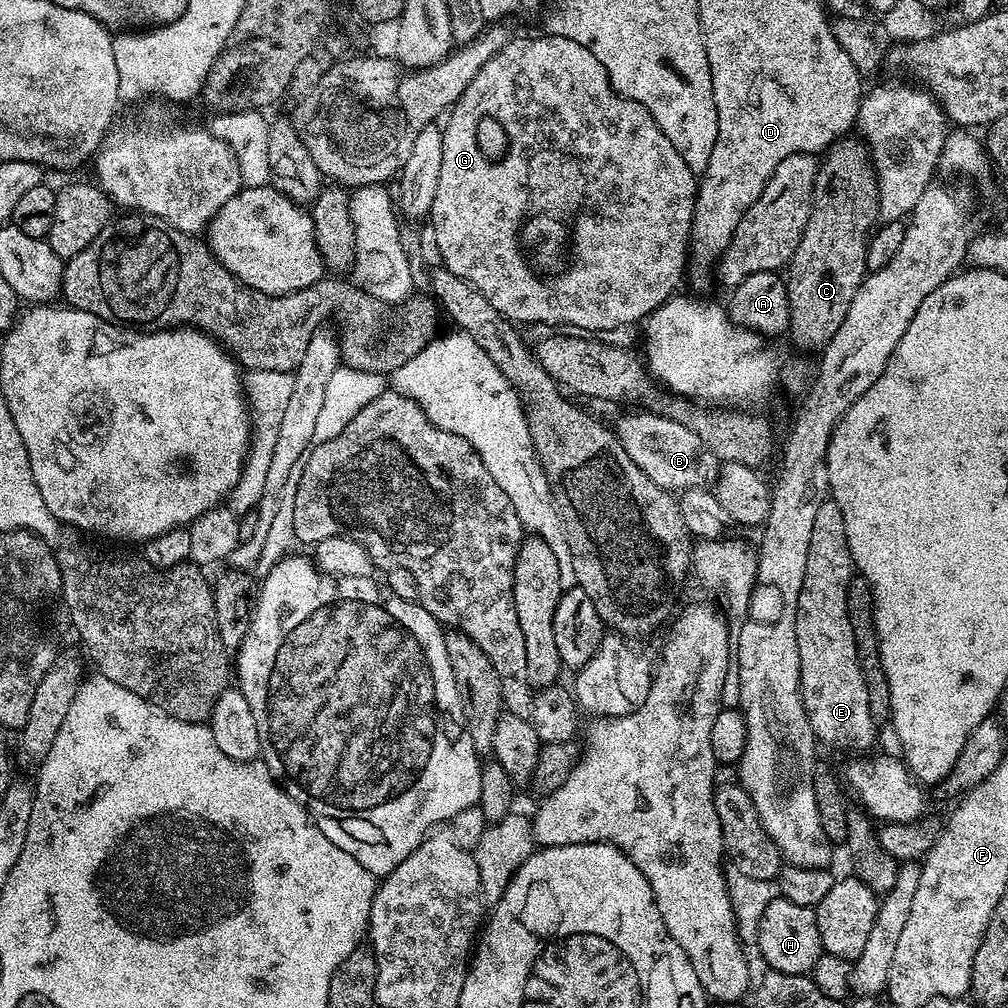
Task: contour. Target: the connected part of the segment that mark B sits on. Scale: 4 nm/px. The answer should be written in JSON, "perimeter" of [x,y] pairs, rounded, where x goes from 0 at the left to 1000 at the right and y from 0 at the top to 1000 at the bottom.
{"perimeter":[[[627,409],[609,421],[609,428],[629,462],[661,488],[678,490],[684,486],[698,486],[709,481],[712,475],[710,451],[678,416],[666,417],[651,409]]]}

